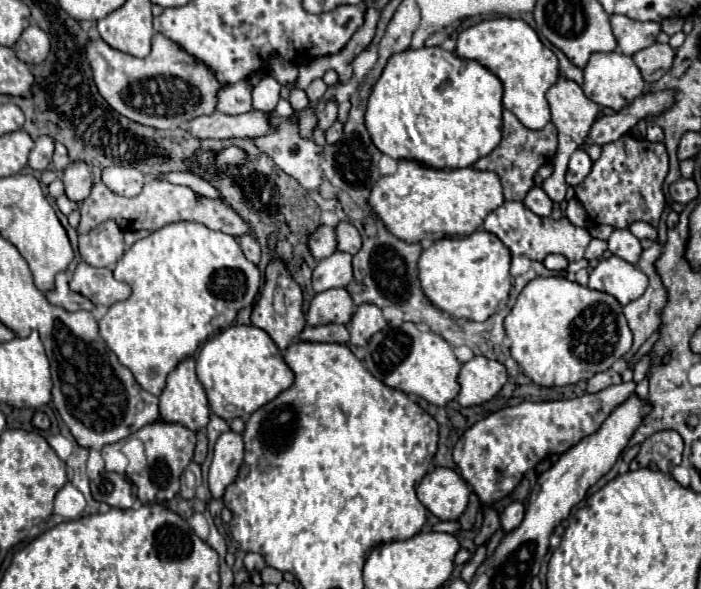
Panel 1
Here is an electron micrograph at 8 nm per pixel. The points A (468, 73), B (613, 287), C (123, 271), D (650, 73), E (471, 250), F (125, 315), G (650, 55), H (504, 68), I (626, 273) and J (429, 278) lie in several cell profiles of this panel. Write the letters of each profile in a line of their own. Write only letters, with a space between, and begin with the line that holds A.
A
B I
C F
D G
E J
H

